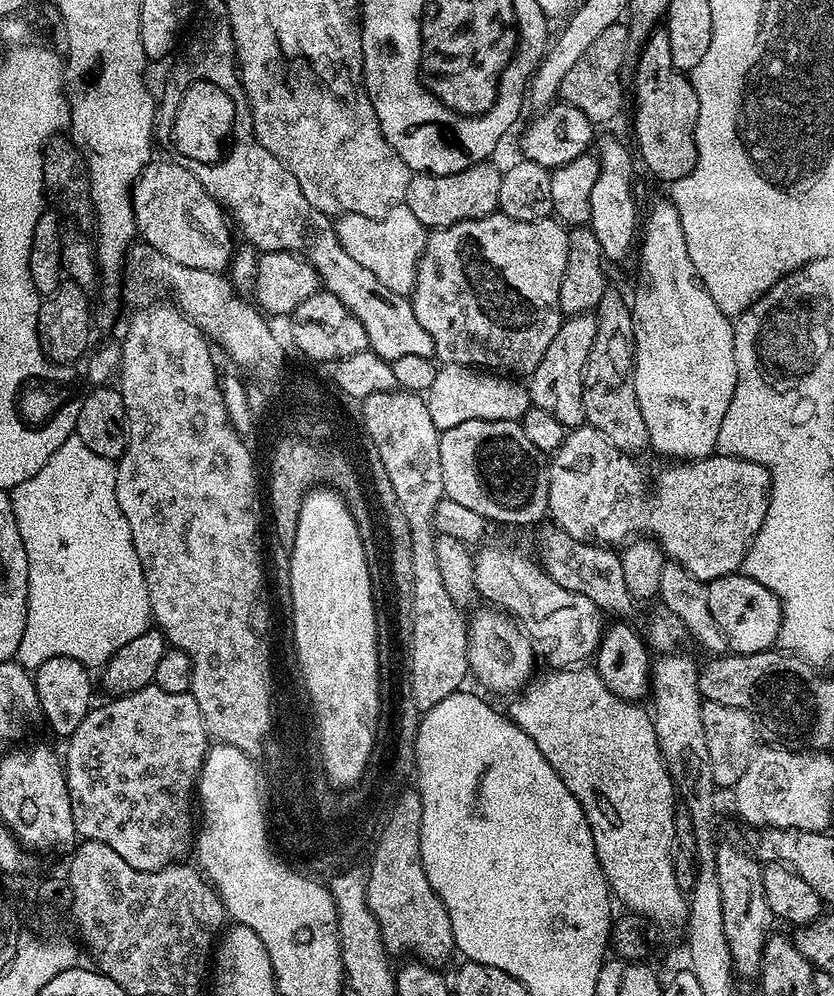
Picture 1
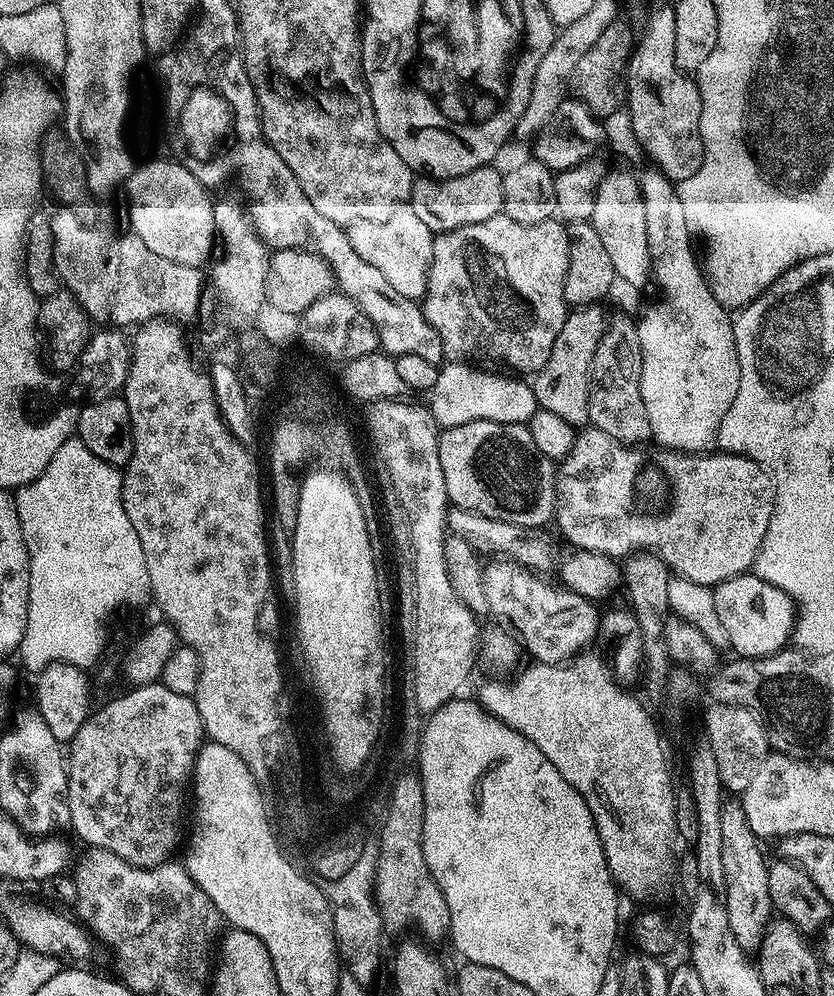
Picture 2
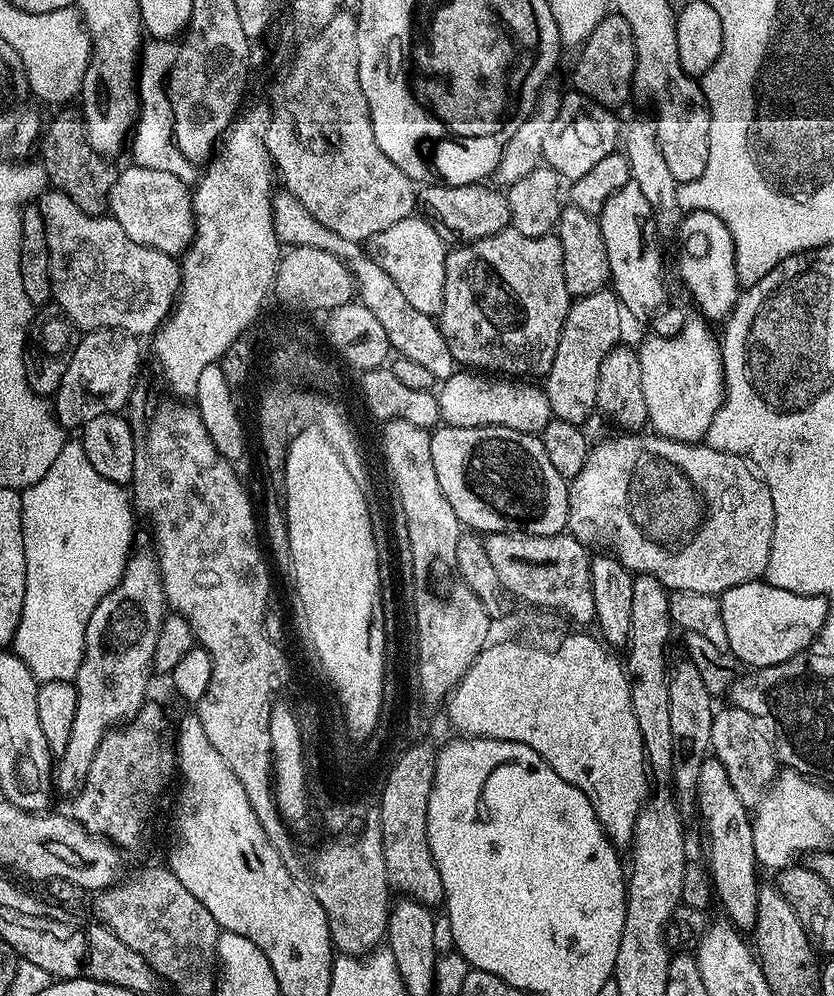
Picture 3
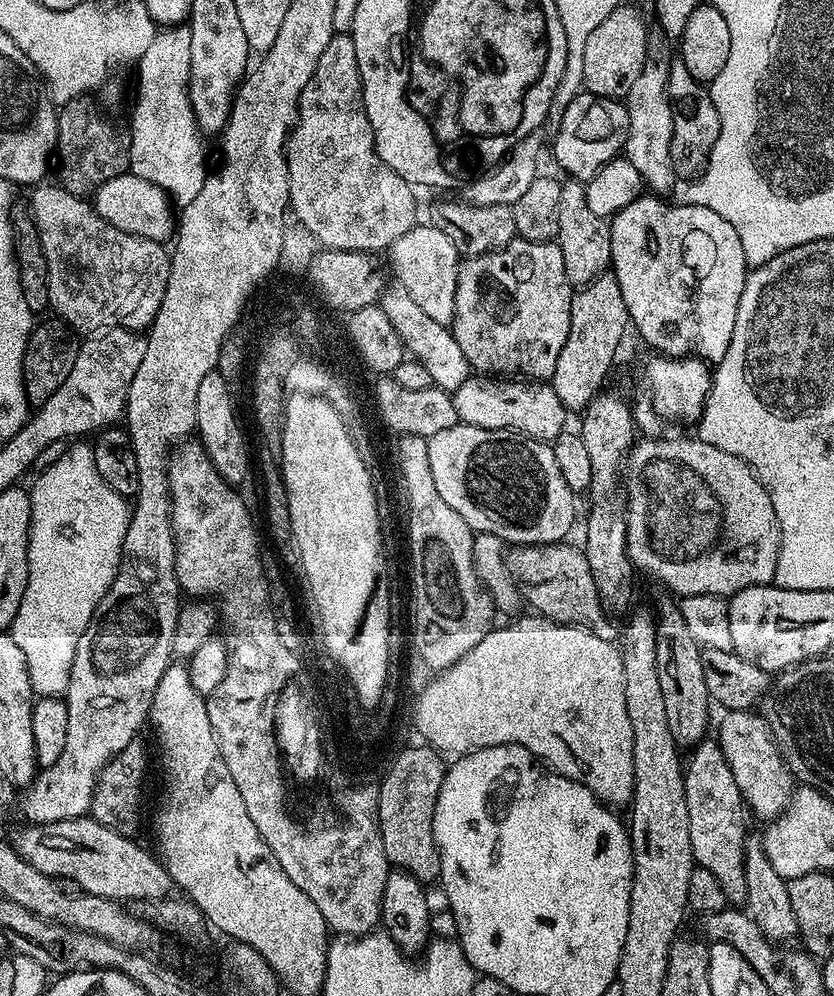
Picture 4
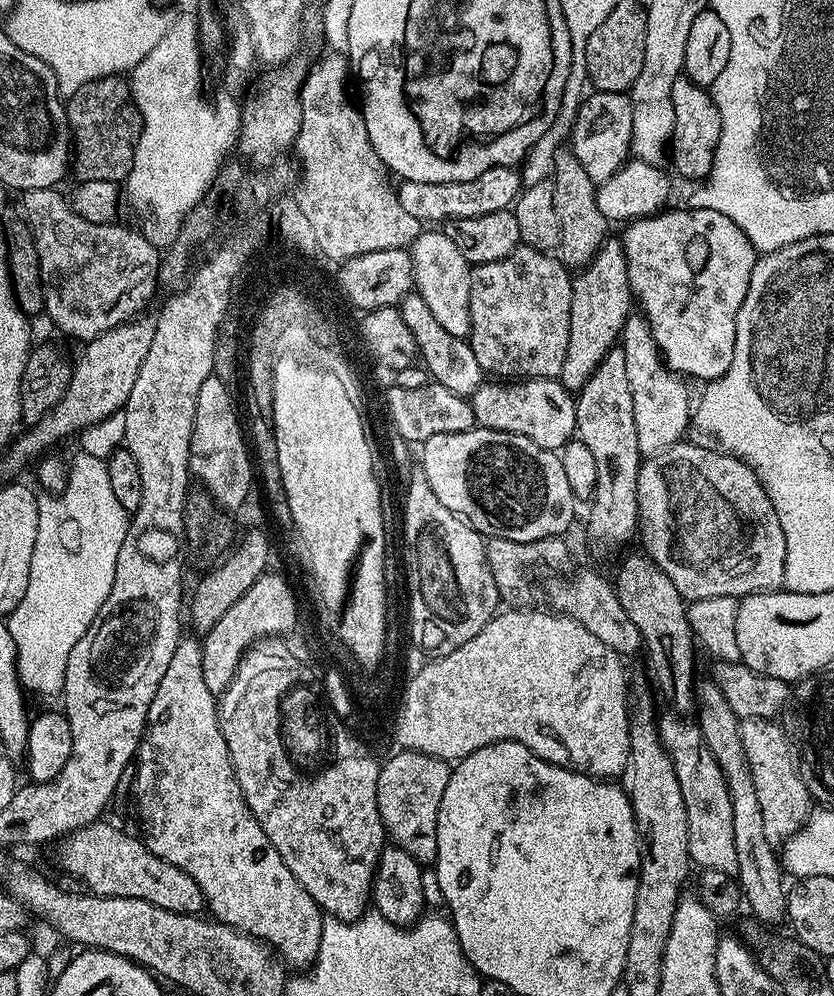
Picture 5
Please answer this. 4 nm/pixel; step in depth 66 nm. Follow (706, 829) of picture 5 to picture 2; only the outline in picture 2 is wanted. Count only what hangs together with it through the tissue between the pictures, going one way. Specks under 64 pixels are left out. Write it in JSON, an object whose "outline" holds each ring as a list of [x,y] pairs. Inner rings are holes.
{"outline":[[[729,799],[722,810],[722,870],[726,873],[726,915],[730,918],[730,930],[738,938],[738,946],[746,950],[759,949],[768,921],[773,919],[774,909],[770,898],[770,886],[766,874],[769,861],[764,860],[760,837],[750,830],[746,822],[746,810],[739,799]]]}

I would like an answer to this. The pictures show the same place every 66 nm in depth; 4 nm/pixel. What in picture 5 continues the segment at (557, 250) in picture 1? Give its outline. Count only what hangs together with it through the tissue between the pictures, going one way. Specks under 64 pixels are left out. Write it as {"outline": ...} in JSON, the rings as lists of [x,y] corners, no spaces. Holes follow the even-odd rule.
{"outline":[[[521,246],[514,249],[506,258],[498,262],[477,264],[471,269],[470,278],[470,331],[467,334],[468,345],[474,350],[474,358],[478,358],[478,366],[484,373],[494,375],[496,378],[523,378],[525,380],[551,380],[559,377],[562,362],[566,358],[566,346],[570,334],[570,306],[572,305],[573,277],[569,269],[555,255],[539,252],[537,248]]]}

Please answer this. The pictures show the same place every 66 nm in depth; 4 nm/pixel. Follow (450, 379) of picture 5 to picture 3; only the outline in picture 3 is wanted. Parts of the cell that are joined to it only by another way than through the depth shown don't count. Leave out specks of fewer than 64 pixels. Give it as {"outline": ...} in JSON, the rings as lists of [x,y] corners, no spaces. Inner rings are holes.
{"outline":[[[287,190],[277,191],[273,195],[272,217],[281,245],[298,248],[314,246],[318,250],[334,254],[347,264],[356,279],[359,303],[365,304],[378,318],[378,322],[382,322],[393,353],[426,366],[438,382],[450,378],[452,373],[457,371],[457,362],[450,354],[448,339],[442,334],[439,323],[433,317],[422,314],[422,310],[414,310],[414,306],[410,306],[410,301],[402,295],[402,290],[398,290],[394,278],[390,278],[390,274],[382,270],[382,266],[369,255],[363,243],[342,238],[342,234],[334,234],[334,230],[322,226],[322,222],[318,222],[318,218],[314,218],[314,214],[310,214],[310,210],[302,206],[302,202],[298,202],[296,195]]]}

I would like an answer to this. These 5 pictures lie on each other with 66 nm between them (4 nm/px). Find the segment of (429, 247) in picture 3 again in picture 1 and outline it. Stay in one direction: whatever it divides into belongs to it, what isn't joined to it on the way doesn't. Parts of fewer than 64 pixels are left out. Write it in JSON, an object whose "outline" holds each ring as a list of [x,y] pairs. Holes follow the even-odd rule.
{"outline":[[[397,206],[378,218],[346,212],[335,221],[334,227],[338,242],[342,242],[342,250],[346,250],[354,262],[366,266],[366,270],[370,270],[370,274],[374,274],[382,286],[394,290],[394,294],[411,297],[416,288],[416,272],[420,268],[428,232],[408,208]]]}

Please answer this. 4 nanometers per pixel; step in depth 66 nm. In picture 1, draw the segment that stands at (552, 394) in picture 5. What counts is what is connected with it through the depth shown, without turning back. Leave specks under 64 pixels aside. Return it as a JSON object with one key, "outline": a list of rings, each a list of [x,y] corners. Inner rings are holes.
{"outline":[[[446,364],[437,367],[434,386],[426,393],[430,418],[438,430],[462,426],[471,420],[523,421],[530,407],[527,387],[519,379],[504,374],[489,374],[466,364]]]}

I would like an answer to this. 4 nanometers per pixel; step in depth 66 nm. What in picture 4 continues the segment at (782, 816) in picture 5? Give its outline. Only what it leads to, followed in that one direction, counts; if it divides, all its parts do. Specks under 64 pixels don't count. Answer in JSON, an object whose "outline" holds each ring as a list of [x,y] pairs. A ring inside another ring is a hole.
{"outline":[[[756,710],[725,711],[720,720],[718,743],[751,815],[753,812],[763,822],[771,822],[787,810],[794,791],[794,777],[784,759],[773,725],[769,721],[768,725],[758,713]]]}

